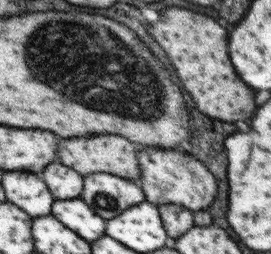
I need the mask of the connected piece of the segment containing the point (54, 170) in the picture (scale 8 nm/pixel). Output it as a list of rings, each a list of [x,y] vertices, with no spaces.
[[[50,163],[42,171],[42,179],[56,199],[74,199],[82,193],[82,175],[60,163]]]

